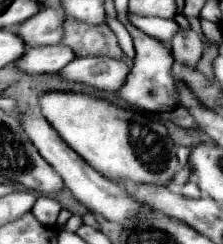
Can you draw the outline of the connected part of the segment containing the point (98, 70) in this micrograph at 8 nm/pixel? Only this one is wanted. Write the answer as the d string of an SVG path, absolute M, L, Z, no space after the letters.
M99 56L99 58L75 58L57 74L63 80L79 82L97 90L117 90L125 82L129 68L121 60Z

